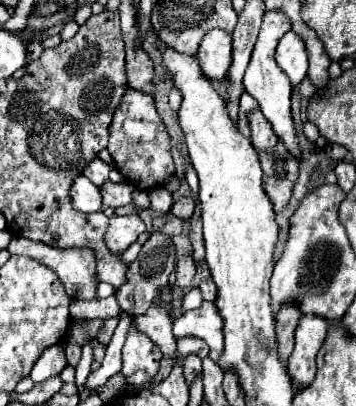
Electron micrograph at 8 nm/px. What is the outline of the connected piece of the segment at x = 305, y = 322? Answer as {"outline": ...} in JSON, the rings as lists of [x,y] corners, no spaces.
{"outline":[[[303,314],[295,330],[295,348],[287,360],[287,372],[297,386],[309,386],[315,378],[315,356],[325,340],[327,322],[321,316]]]}

